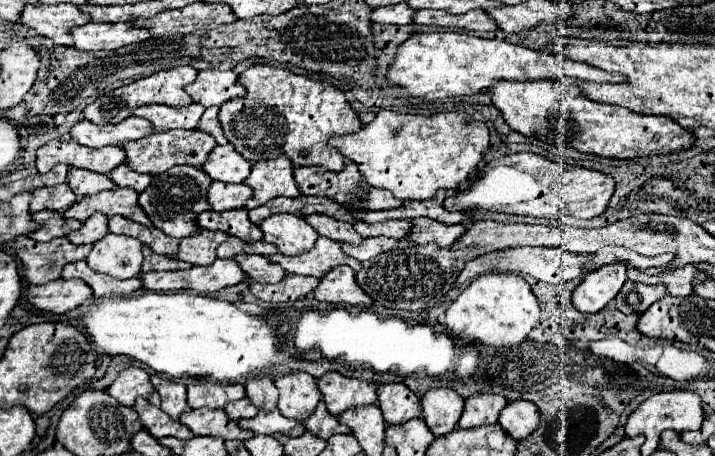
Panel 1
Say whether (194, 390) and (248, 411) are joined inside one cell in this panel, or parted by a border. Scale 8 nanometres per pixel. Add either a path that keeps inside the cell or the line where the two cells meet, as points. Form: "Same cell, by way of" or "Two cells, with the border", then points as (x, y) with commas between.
Two cells, with the border (224, 409), (224, 407), (229, 402), (234, 402), (246, 397)

